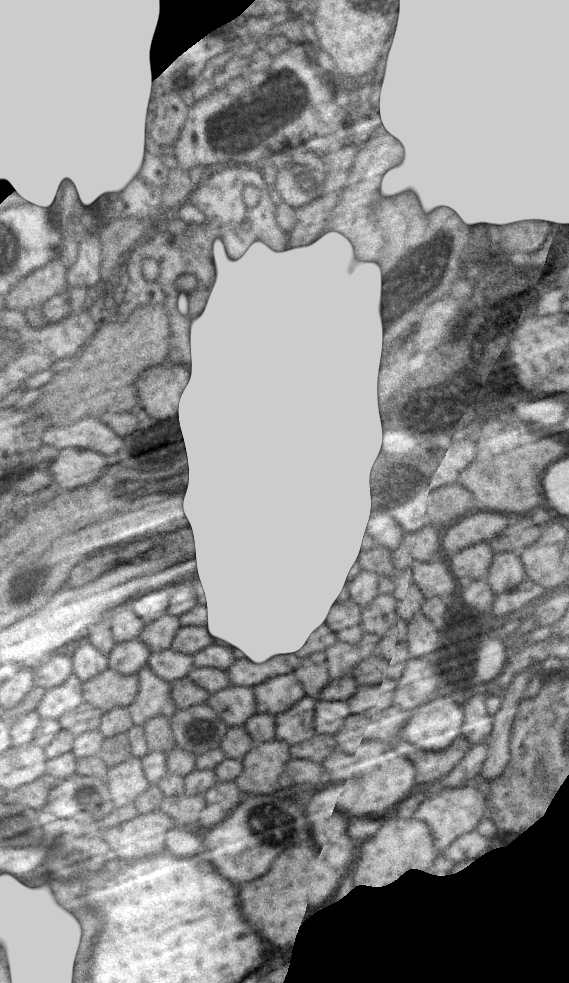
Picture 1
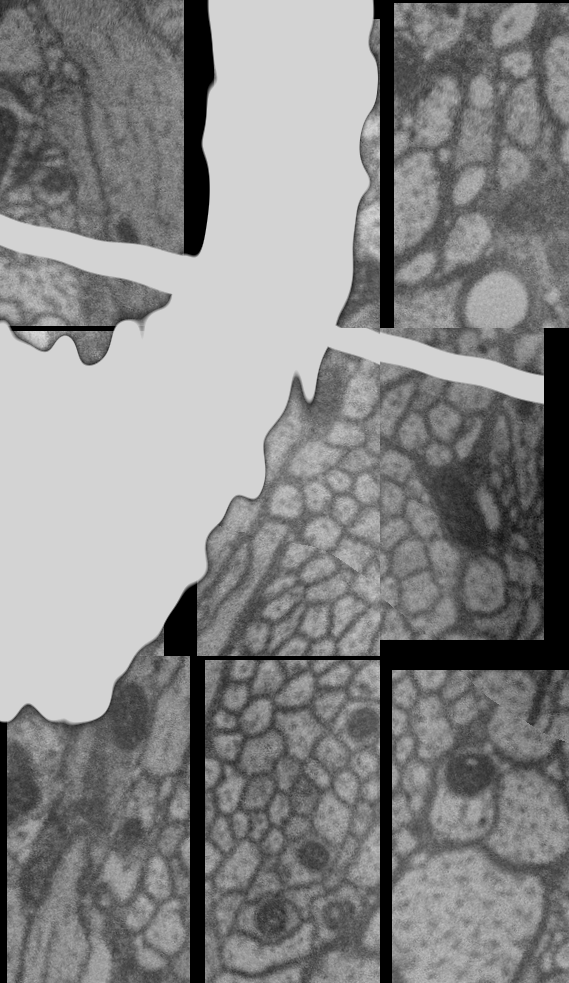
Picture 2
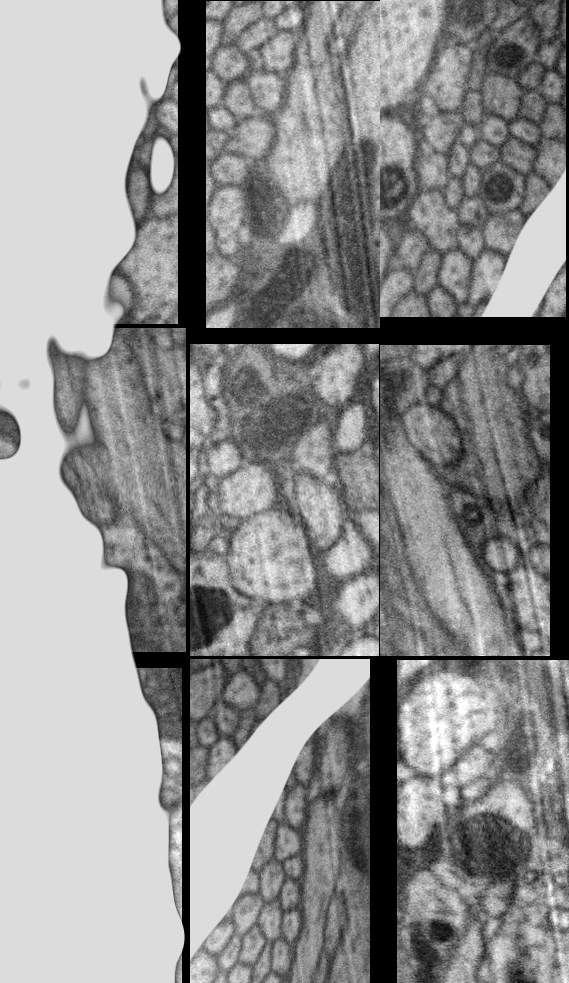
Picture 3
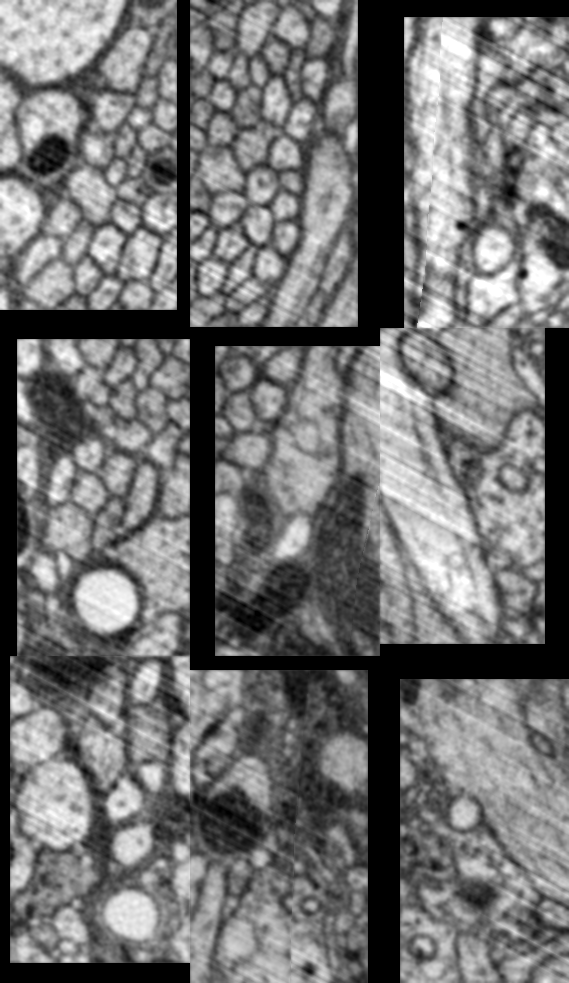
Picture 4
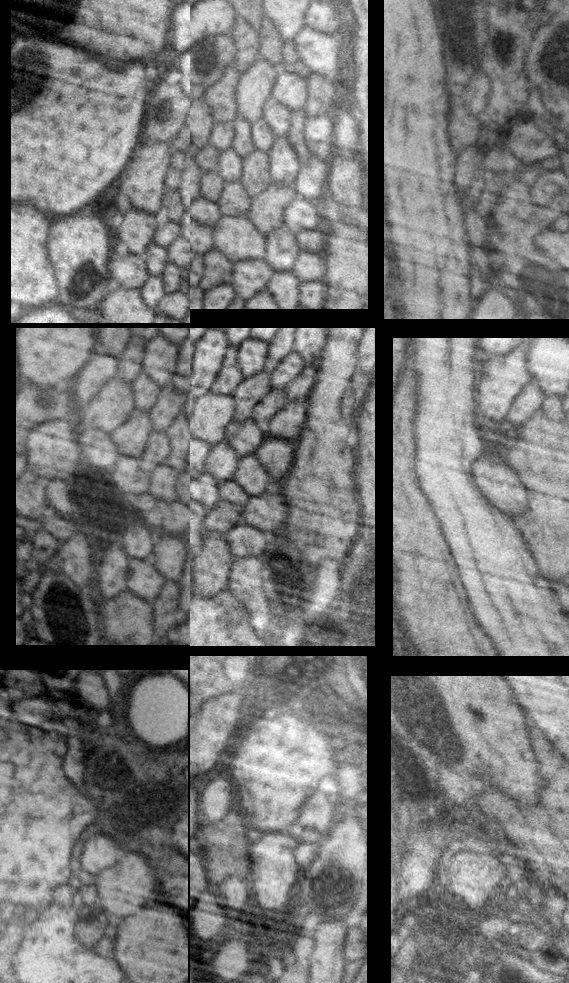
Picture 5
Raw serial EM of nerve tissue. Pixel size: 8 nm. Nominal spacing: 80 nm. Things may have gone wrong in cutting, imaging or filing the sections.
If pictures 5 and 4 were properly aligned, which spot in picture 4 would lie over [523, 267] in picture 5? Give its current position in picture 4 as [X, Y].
[536, 205]

